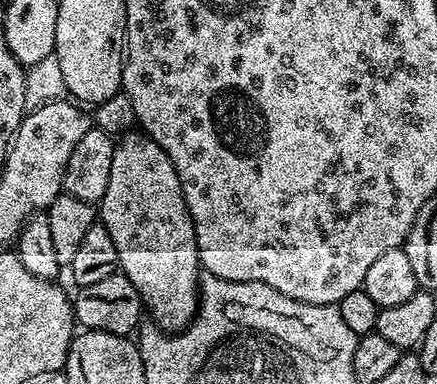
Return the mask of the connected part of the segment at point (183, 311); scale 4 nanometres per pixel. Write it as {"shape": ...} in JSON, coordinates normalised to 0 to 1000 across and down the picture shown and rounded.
{"shape":[[[286,349],[265,367],[254,411],[254,464],[245,474],[245,505],[227,526],[229,581],[245,589],[272,651],[272,706],[318,755],[323,786],[339,831],[380,870],[416,865],[451,818],[455,789],[455,711],[460,674],[446,630],[446,589],[437,557],[423,547],[423,518],[391,432],[391,411],[343,354]]]}

